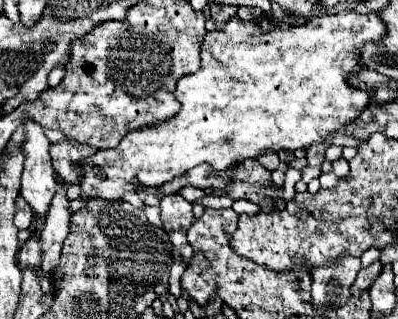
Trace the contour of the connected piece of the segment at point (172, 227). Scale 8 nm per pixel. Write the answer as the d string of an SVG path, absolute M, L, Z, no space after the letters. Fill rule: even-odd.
M165 195L161 197L161 219L163 227L169 235L169 241L179 249L183 261L191 265L193 249L187 241L187 229L193 223L193 213L191 213L191 203L185 201L181 195Z

